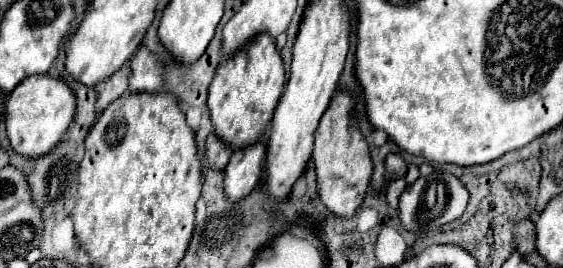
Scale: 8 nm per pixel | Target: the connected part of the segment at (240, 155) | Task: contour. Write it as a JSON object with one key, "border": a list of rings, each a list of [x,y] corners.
{"border":[[[256,142],[246,150],[234,150],[230,156],[228,166],[224,168],[224,194],[230,202],[246,198],[262,176],[262,162],[264,162],[264,142]]]}

